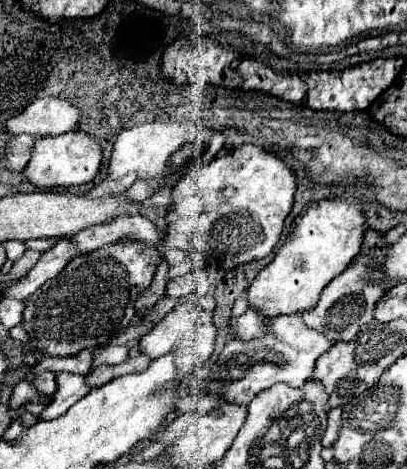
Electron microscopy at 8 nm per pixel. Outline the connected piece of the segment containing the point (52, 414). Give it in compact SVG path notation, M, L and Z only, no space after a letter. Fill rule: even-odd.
M59 372L57 374L57 392L55 392L53 400L47 404L47 408L41 412L41 416L37 416L37 420L57 418L59 414L67 412L85 394L89 394L85 376L71 374L71 372Z

